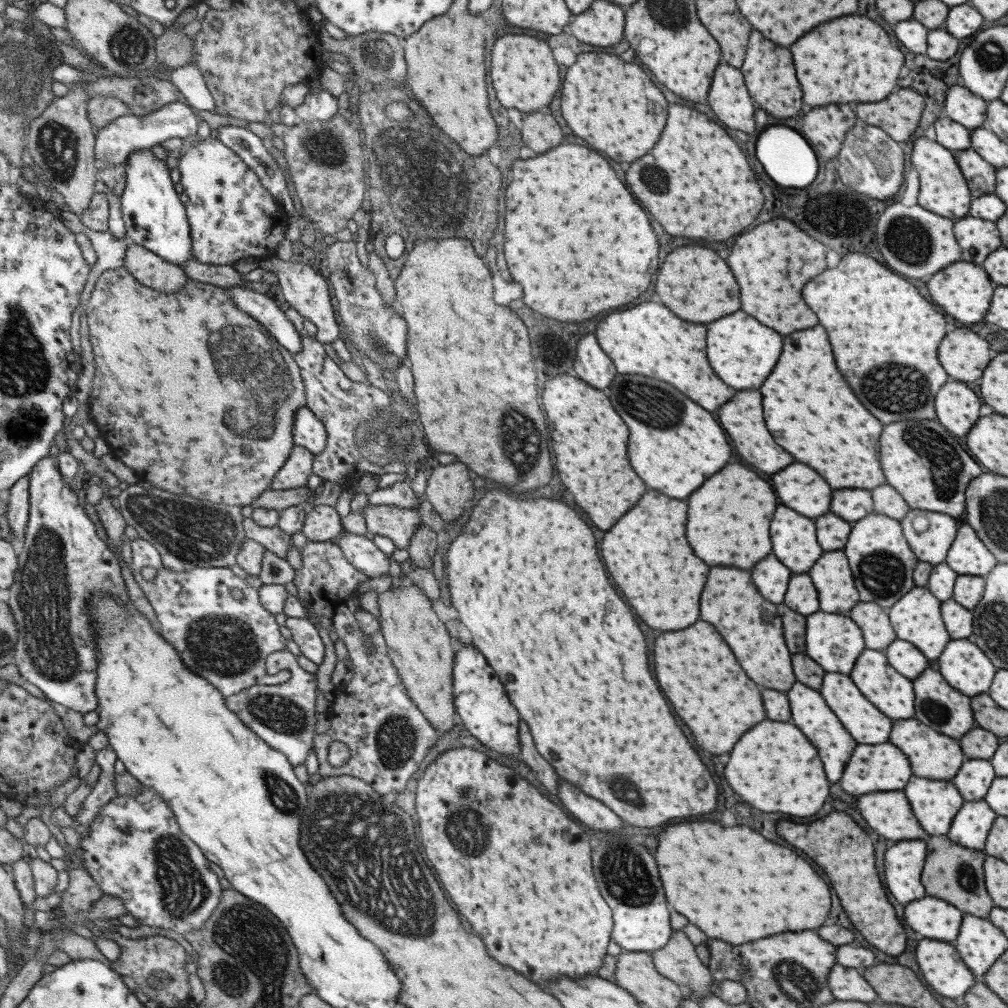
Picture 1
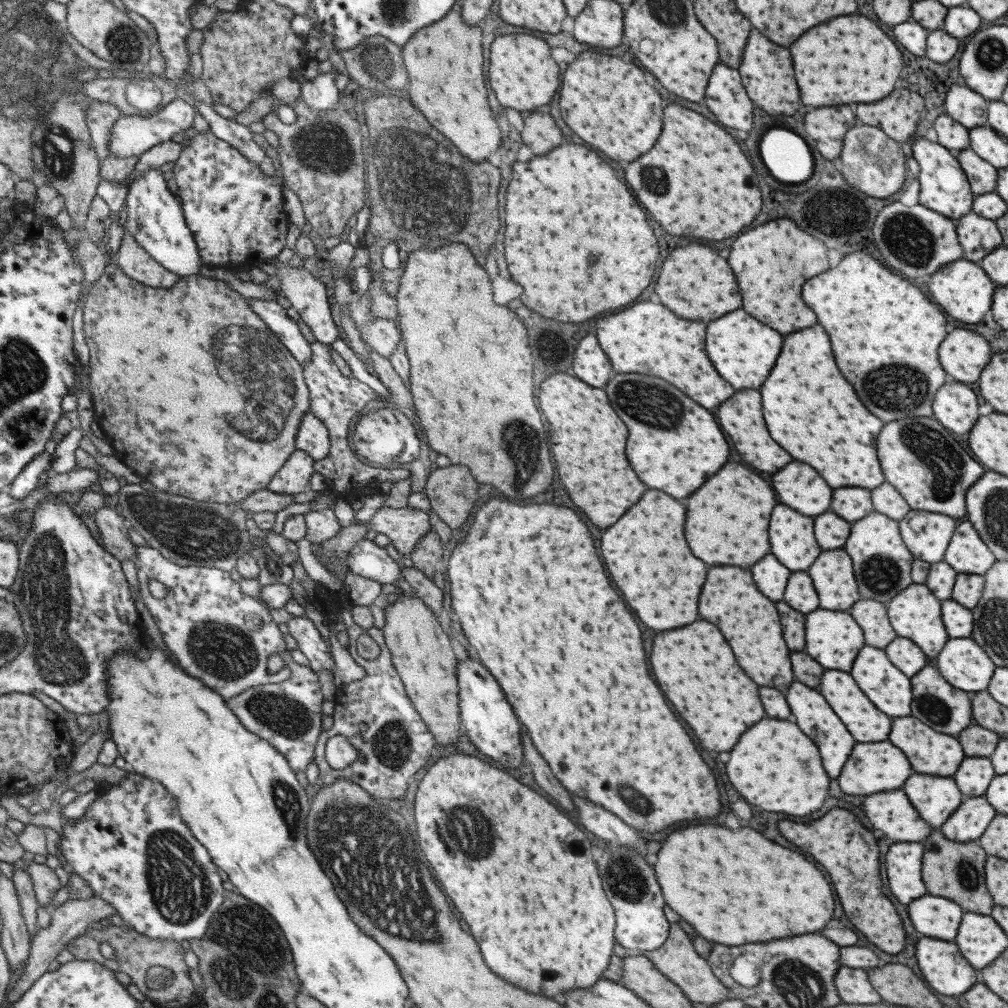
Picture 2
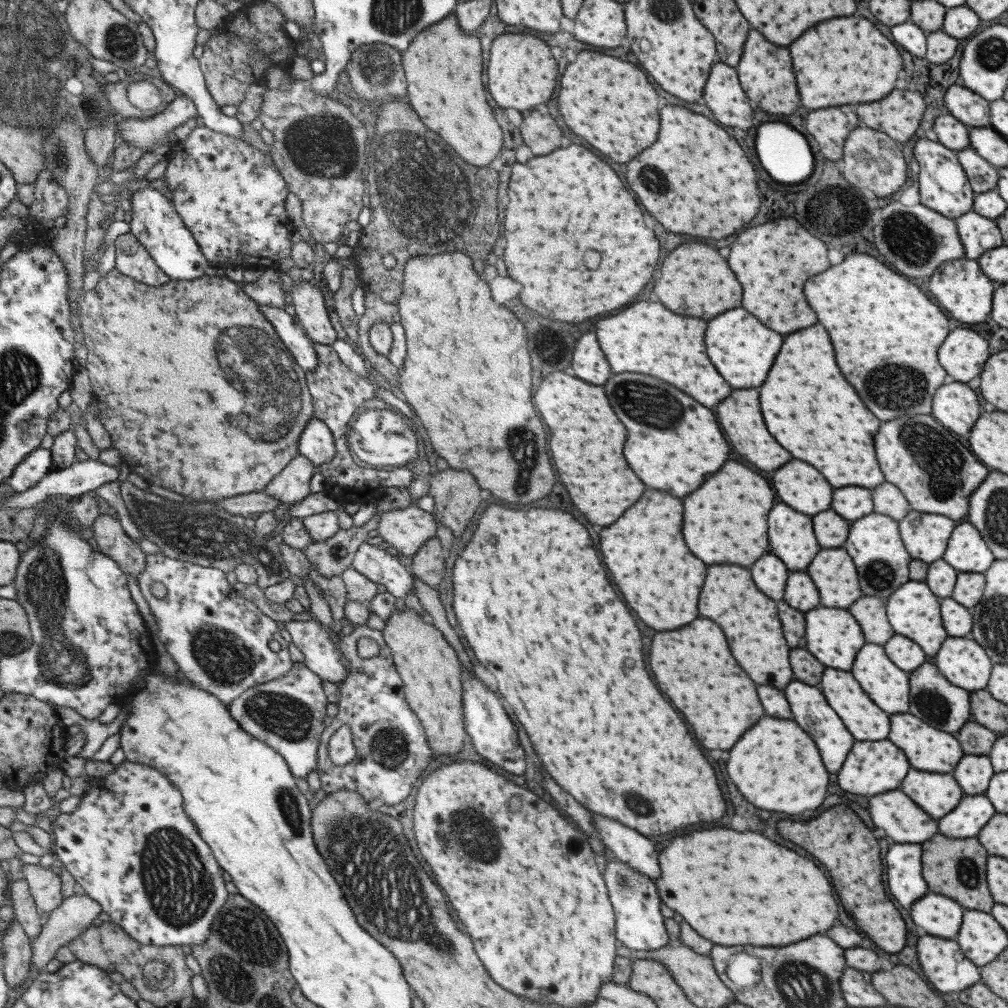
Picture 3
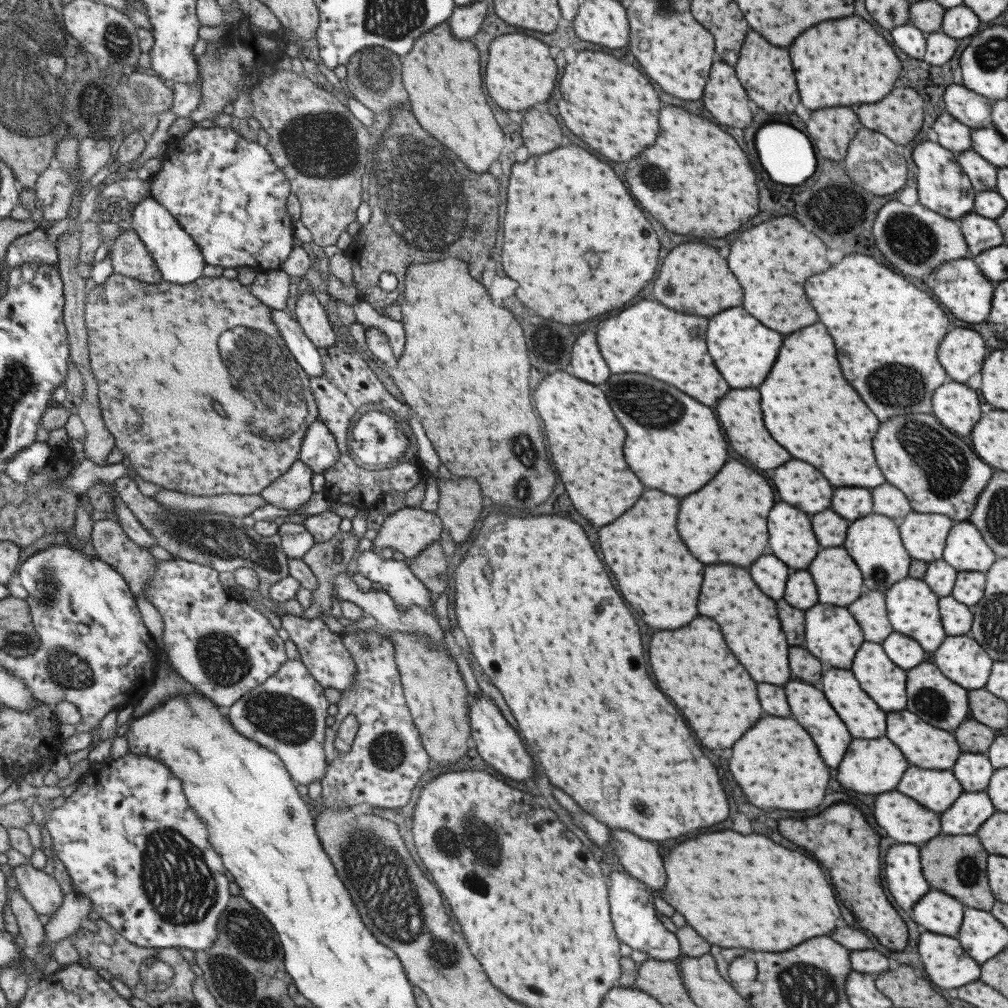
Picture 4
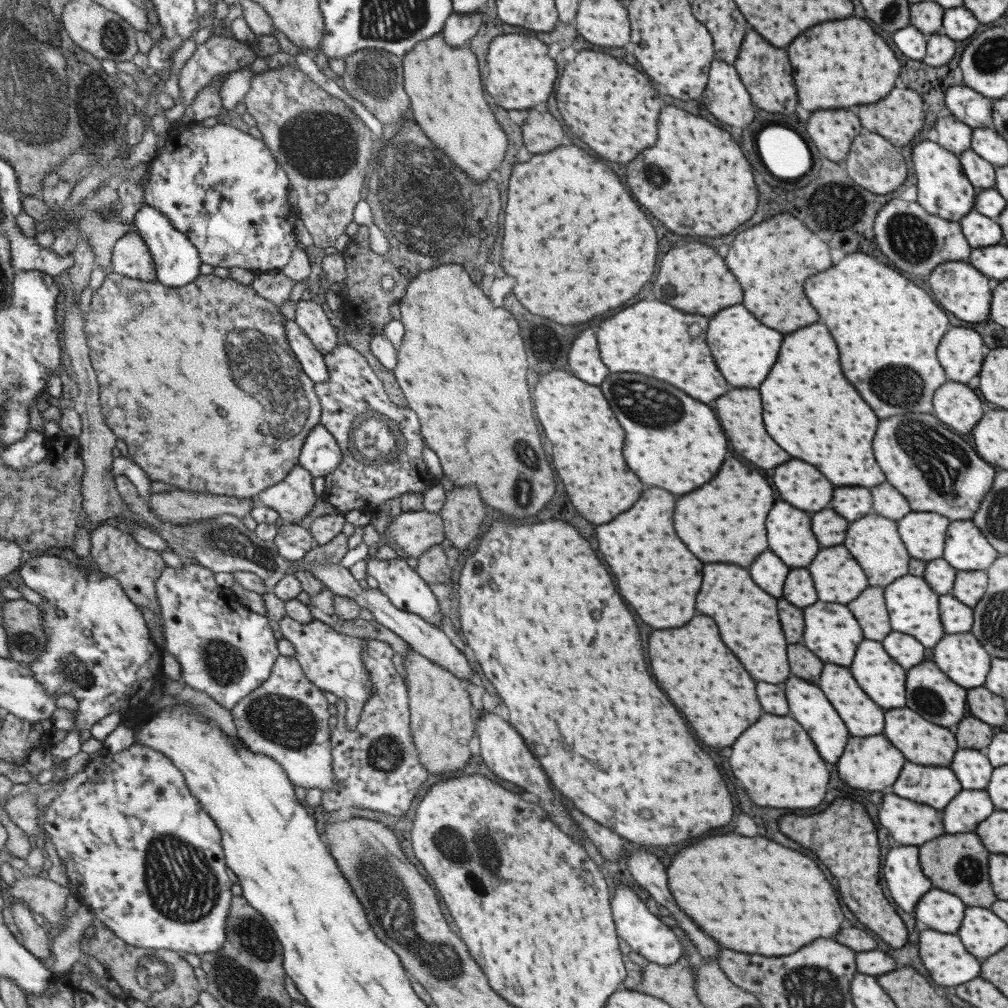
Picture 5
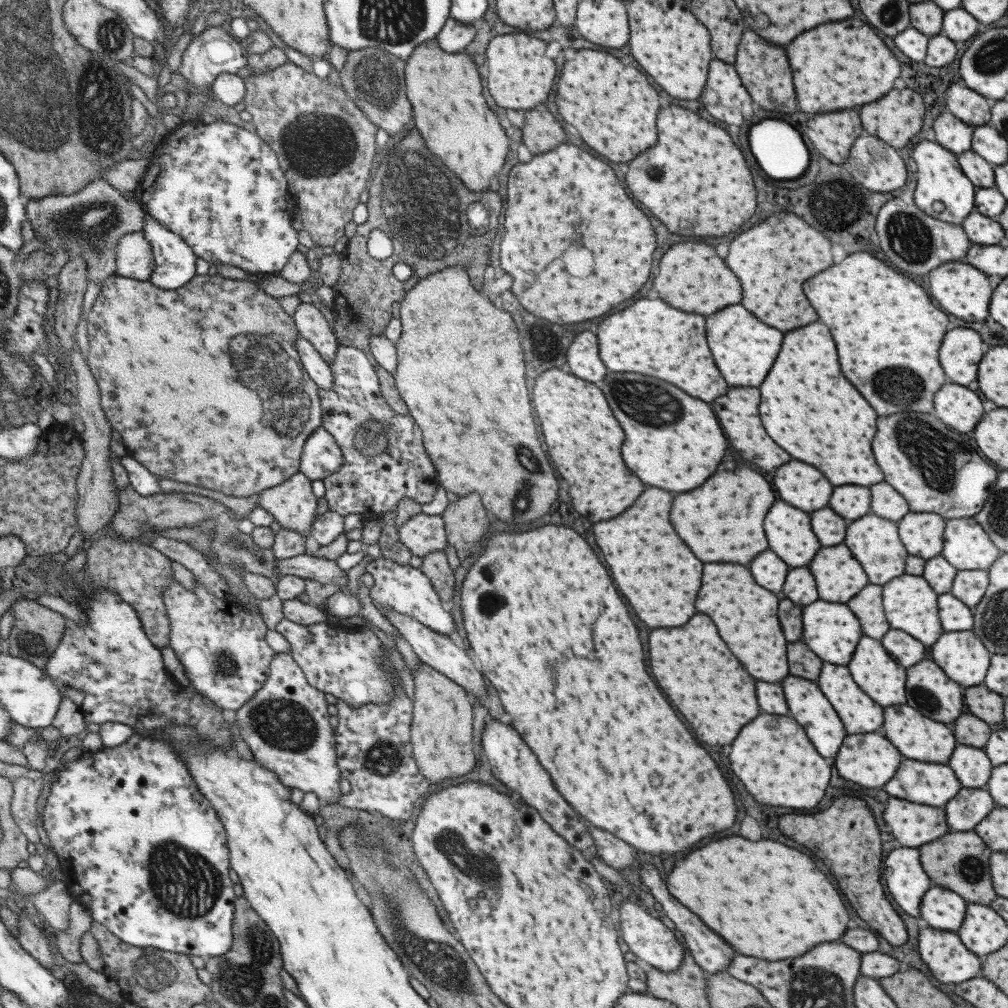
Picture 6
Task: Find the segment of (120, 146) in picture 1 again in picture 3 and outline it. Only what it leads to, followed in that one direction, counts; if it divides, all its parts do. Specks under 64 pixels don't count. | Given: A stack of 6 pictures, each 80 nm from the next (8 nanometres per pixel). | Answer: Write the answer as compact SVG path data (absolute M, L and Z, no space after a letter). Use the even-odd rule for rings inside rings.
M183 93L170 102L167 109L154 117L120 119L118 130L121 139L119 142L126 141L130 146L138 146L146 151L149 146L157 144L160 140L166 140L171 130L175 130L177 126L197 116L199 115L195 101Z

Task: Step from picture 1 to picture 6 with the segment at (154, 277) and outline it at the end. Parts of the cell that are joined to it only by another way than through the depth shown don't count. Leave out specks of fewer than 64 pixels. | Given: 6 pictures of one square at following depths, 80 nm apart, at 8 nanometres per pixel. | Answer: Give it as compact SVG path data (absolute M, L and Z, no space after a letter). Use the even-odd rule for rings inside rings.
M143 231L126 234L117 248L117 274L150 281L156 269L156 258L150 240Z

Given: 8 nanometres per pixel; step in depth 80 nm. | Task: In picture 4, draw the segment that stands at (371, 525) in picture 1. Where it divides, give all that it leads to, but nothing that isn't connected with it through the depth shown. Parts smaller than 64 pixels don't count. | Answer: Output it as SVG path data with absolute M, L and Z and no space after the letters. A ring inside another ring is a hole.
M404 507L387 515L372 544L379 548L392 548L405 557L414 557L439 540L441 529L442 521L435 512Z

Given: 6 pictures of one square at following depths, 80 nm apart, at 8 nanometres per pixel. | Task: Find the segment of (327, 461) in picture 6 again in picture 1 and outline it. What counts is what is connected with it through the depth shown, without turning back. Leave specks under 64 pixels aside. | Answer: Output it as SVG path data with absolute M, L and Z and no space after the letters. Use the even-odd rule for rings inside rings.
M308 406L300 408L294 422L294 444L305 446L317 456L327 450L327 441L328 432L324 422Z

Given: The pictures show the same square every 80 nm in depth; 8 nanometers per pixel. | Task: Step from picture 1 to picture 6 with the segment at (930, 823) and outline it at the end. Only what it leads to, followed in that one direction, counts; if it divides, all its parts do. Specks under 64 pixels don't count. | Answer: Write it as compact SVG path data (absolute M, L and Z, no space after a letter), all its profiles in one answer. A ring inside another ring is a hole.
M903 760L895 776L883 786L889 796L927 806L943 806L959 788L959 781L946 764L923 764L915 760Z

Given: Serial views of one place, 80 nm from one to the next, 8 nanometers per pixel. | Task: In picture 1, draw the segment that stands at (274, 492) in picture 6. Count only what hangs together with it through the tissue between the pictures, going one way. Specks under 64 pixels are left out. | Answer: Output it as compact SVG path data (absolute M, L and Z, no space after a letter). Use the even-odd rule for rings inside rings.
M295 446L286 465L278 473L271 489L279 491L297 490L307 486L309 476L314 474L315 455L305 446Z

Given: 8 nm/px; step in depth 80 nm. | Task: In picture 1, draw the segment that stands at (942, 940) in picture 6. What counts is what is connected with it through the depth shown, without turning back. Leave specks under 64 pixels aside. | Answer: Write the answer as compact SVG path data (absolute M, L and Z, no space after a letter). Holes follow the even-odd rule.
M919 940L915 946L915 962L919 964L921 976L929 984L931 990L935 990L939 996L945 998L957 998L967 992L967 988L973 984L973 976L967 970L965 963L961 960L959 953L955 952L953 946L937 942L937 940Z

